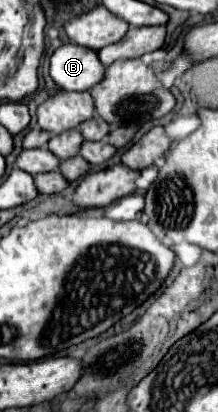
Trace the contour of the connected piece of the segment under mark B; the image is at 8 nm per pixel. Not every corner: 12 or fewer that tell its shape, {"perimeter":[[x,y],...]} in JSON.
{"perimeter":[[62,45],[50,57],[60,89],[88,91],[106,67],[94,49]]}

